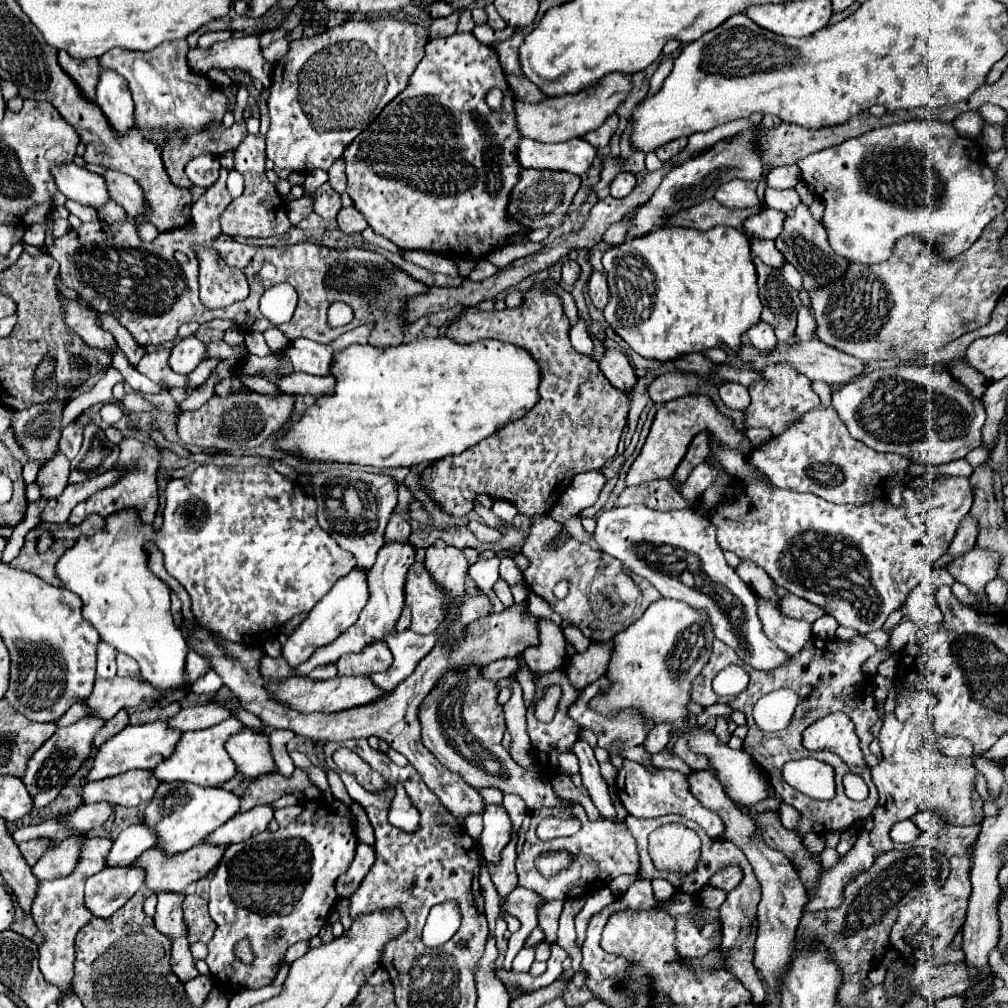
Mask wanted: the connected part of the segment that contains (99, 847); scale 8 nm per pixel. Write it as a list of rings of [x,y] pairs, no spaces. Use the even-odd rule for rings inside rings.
[[[99,836],[89,838],[87,848],[83,848],[83,856],[79,858],[79,868],[75,868],[71,876],[40,881],[37,888],[37,898],[33,902],[31,916],[43,934],[43,944],[39,944],[39,968],[45,980],[59,988],[61,998],[75,994],[73,992],[73,962],[75,962],[73,942],[79,928],[85,926],[89,918],[93,918],[91,910],[85,906],[85,900],[83,900],[83,886],[87,878],[91,878],[93,874],[101,872],[103,866],[107,866],[107,852],[111,850],[111,844],[113,842],[109,838],[99,838]]]

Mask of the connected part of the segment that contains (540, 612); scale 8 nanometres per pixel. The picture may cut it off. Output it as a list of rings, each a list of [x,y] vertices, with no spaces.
[[[531,592],[528,598],[529,601],[529,612],[536,616],[536,617],[542,617],[547,618],[549,620],[553,620],[555,624],[559,624],[559,626],[562,623],[562,618],[554,612],[549,604],[543,600],[541,597],[537,596],[535,593]]]

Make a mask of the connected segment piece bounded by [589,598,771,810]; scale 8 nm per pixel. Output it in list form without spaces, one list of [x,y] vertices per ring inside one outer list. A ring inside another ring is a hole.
[[[661,598],[653,602],[635,624],[623,632],[617,632],[611,642],[613,650],[605,672],[611,684],[589,700],[589,708],[607,720],[613,720],[625,708],[635,708],[651,726],[659,726],[663,722],[671,724],[671,738],[679,732],[679,738],[685,738],[695,754],[701,754],[709,760],[709,766],[715,770],[715,778],[723,786],[723,792],[737,808],[749,810],[767,800],[771,784],[767,774],[759,772],[759,764],[745,750],[729,748],[729,744],[719,740],[715,730],[707,728],[705,724],[701,726],[687,710],[687,704],[691,702],[691,684],[711,658],[713,632],[707,616],[695,612],[691,606],[679,600]],[[669,656],[677,656],[675,668],[667,666]]]

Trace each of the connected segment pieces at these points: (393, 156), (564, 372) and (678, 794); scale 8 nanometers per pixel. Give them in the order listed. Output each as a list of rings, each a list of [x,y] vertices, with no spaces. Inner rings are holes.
[[[455,32],[449,38],[427,40],[425,56],[417,64],[415,72],[411,74],[409,86],[399,96],[395,96],[381,110],[381,114],[367,126],[367,130],[351,142],[347,152],[343,152],[343,160],[347,162],[347,194],[351,196],[353,206],[367,218],[369,226],[377,234],[389,238],[403,250],[425,250],[425,252],[435,252],[435,254],[449,254],[451,258],[459,258],[459,250],[461,250],[461,258],[465,258],[465,260],[487,258],[491,254],[491,248],[501,248],[503,244],[507,244],[509,238],[525,238],[529,234],[529,228],[523,228],[523,224],[519,224],[517,220],[511,220],[511,216],[507,212],[511,190],[521,180],[521,170],[523,170],[517,160],[517,144],[521,142],[521,138],[523,136],[517,128],[517,118],[515,118],[515,92],[507,84],[507,78],[499,64],[497,52],[491,46],[481,44],[473,34]],[[491,88],[499,88],[505,94],[501,112],[493,112],[485,102],[485,96]]]
[[[553,280],[537,282],[531,290],[525,292],[523,304],[517,308],[507,308],[501,312],[477,312],[475,308],[469,308],[465,316],[459,322],[451,324],[447,330],[447,336],[461,344],[471,344],[483,338],[495,338],[501,342],[511,342],[515,346],[527,348],[535,356],[535,360],[539,360],[541,366],[541,400],[531,412],[527,412],[527,416],[523,416],[523,420],[507,424],[507,428],[501,428],[487,440],[481,440],[479,444],[467,448],[461,454],[437,460],[425,470],[421,478],[423,488],[441,504],[443,510],[451,514],[467,514],[469,510],[473,510],[475,494],[487,494],[491,498],[507,500],[523,516],[547,514],[559,502],[561,494],[569,488],[573,476],[587,470],[599,470],[607,460],[611,460],[617,454],[619,436],[629,412],[627,394],[619,392],[609,384],[609,380],[601,374],[597,360],[579,354],[571,346],[569,320],[563,312],[561,298],[551,292],[553,286]]]
[[[623,760],[623,766],[617,774],[615,785],[620,790],[619,798],[629,814],[637,818],[657,818],[663,814],[681,814],[693,818],[711,840],[725,840],[725,824],[715,812],[703,808],[696,798],[693,798],[687,784],[687,777],[679,771],[657,768],[647,770],[643,764]]]

